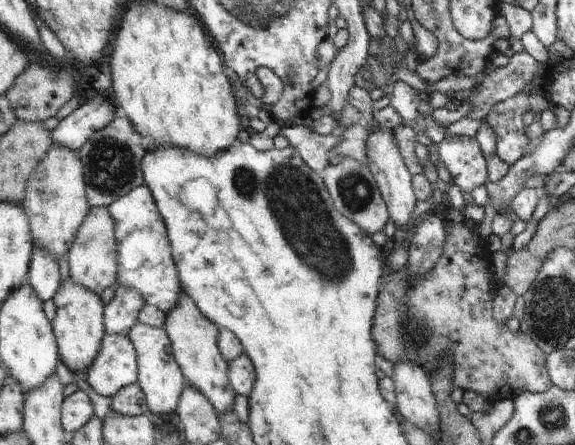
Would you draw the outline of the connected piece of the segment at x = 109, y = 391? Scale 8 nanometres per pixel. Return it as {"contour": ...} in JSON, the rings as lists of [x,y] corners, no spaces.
{"contour":[[[107,333],[100,355],[84,379],[100,396],[113,397],[139,381],[139,363],[135,345],[129,336]]]}

